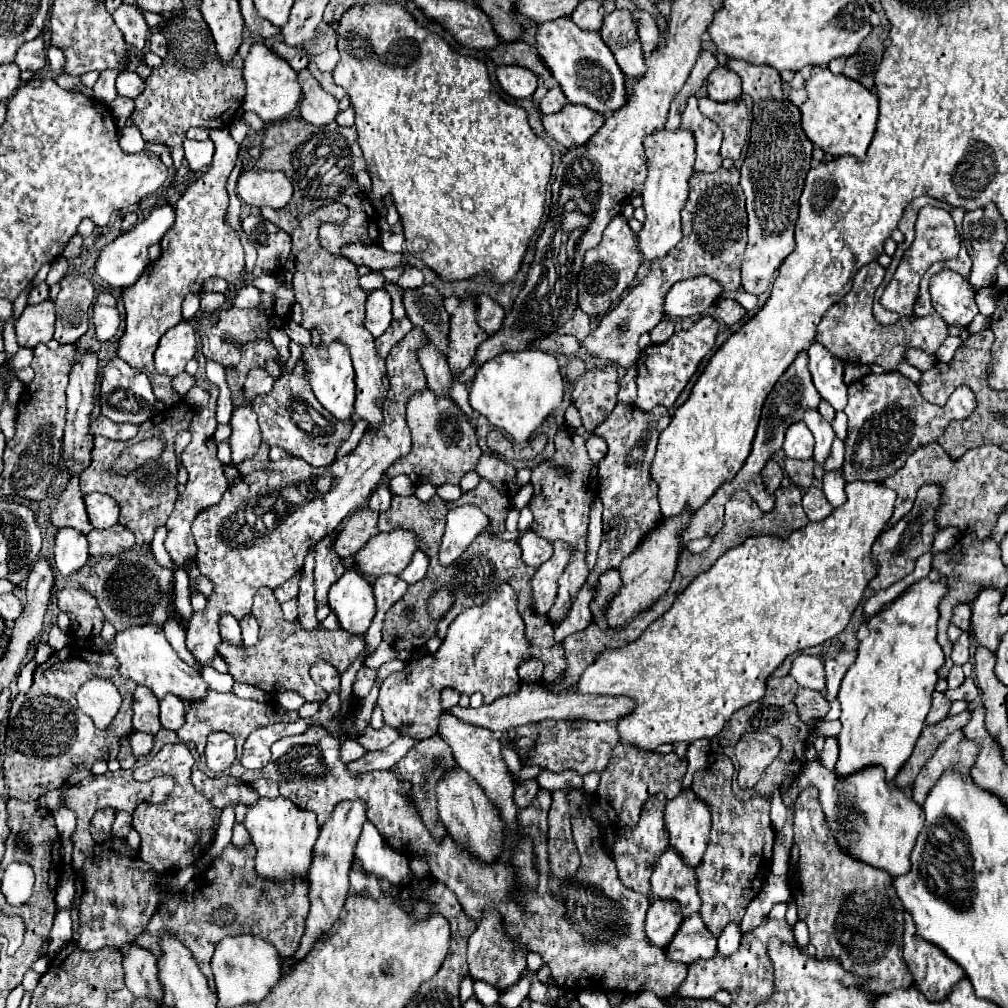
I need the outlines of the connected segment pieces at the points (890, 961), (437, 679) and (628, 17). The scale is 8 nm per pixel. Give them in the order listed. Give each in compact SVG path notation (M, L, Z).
M806 788L796 800L796 818L794 818L794 848L790 858L790 886L794 902L798 904L798 918L808 924L810 944L814 944L818 958L838 958L842 966L858 976L872 978L872 992L892 992L906 990L912 986L912 976L902 958L902 930L904 930L904 908L898 900L892 876L886 870L868 866L850 858L838 842L828 834L824 822L824 812L818 802L818 792Z
M502 584L502 588L498 588L498 594L494 594L486 604L468 608L448 626L448 634L446 634L442 646L438 648L438 652L428 654L418 662L408 662L408 666L402 672L388 676L384 680L384 684L380 688L380 696L378 696L378 704L384 712L384 722L392 724L396 728L402 726L406 736L418 736L422 740L422 738L430 738L438 732L438 724L440 724L440 716L442 716L442 704L440 704L442 688L452 686L460 692L466 692L468 696L472 696L474 692L482 692L484 704L490 704L500 696L518 692L518 686L520 686L518 666L530 658L530 650L528 650L526 638L524 638L524 622L516 610L516 604L518 604L516 592L510 586Z
M622 8L608 14L600 36L628 78L642 78L646 74L646 58L638 38L638 20L630 10Z

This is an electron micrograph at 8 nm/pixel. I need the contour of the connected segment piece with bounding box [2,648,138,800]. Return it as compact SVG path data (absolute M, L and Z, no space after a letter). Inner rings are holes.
M68 648L54 652L46 664L34 672L34 684L26 694L18 694L10 708L10 722L6 734L4 774L8 780L8 796L20 800L38 800L46 790L60 788L70 774L90 770L96 760L112 760L120 752L120 740L130 736L132 702L136 682L118 674L118 664L112 654L94 650L80 650L68 656ZM90 678L108 678L122 694L122 708L112 724L104 730L96 728L92 718L84 716L76 704L78 688Z

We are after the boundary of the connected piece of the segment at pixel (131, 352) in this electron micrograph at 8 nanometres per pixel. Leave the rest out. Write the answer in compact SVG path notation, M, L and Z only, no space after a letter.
M230 128L210 130L210 140L216 146L212 166L202 178L188 186L184 196L174 204L176 224L160 240L162 256L156 262L148 264L148 270L144 270L134 286L122 290L126 308L126 332L120 338L118 356L130 366L146 372L152 382L154 394L168 408L182 402L182 396L174 390L170 376L158 374L154 370L154 350L160 338L184 320L182 300L186 298L186 294L200 294L202 282L212 276L224 278L230 286L234 286L244 270L244 248L240 236L224 224L224 216L228 210L226 182L236 164L238 144L230 136Z

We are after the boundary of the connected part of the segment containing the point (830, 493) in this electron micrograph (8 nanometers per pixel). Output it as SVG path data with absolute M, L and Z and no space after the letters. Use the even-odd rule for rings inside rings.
M826 472L826 474L824 474L824 486L822 486L822 490L824 490L828 502L830 502L834 508L838 508L838 506L842 506L842 504L846 502L844 484L846 484L846 482L844 482L844 478L842 478L840 472Z

